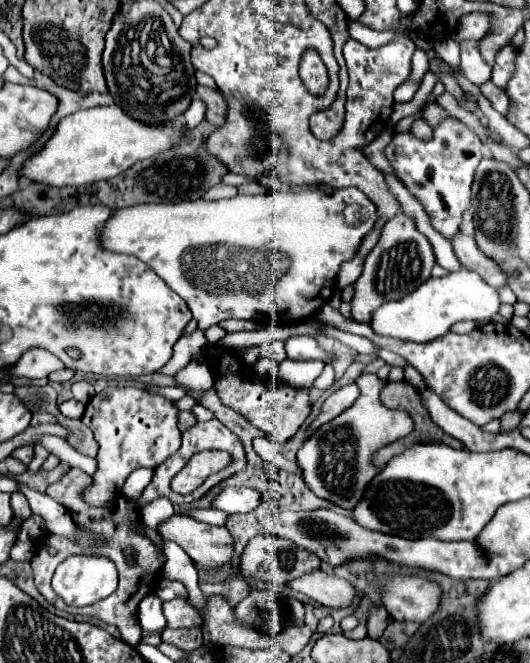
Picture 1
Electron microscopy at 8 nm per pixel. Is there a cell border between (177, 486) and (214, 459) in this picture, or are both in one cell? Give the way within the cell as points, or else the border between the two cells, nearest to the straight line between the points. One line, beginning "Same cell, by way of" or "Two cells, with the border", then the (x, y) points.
Same cell, by way of (192, 469)

